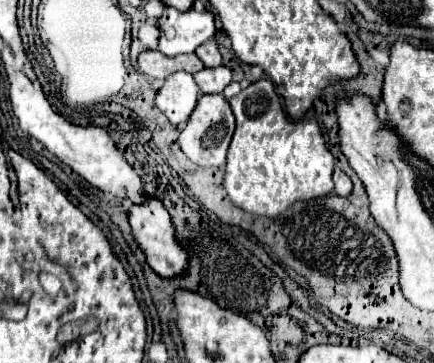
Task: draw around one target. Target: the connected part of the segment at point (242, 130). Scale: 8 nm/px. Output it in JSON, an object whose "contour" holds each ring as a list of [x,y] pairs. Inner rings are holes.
{"contour":[[[262,78],[230,100],[236,116],[236,132],[232,136],[224,188],[228,198],[252,216],[278,218],[296,202],[308,202],[334,190],[332,172],[334,156],[326,148],[326,140],[314,120],[290,122],[270,80]]]}

